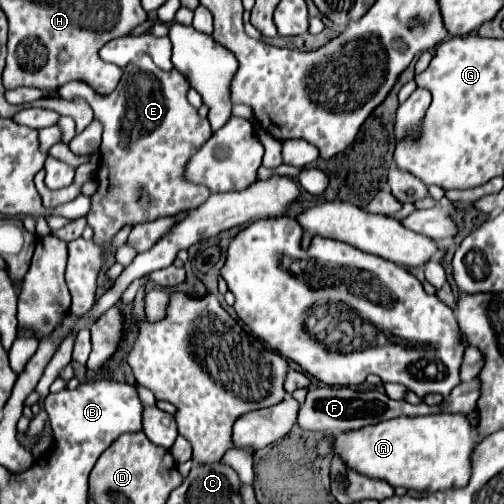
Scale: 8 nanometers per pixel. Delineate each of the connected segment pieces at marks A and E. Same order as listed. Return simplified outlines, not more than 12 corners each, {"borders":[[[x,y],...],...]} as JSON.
{"borders":[[[466,415],[398,417],[338,433],[334,453],[392,487],[468,485]],[[148,53],[110,95],[84,81],[104,125],[102,189],[88,225],[98,245],[124,223],[196,209],[184,177],[212,137],[188,81]]]}

